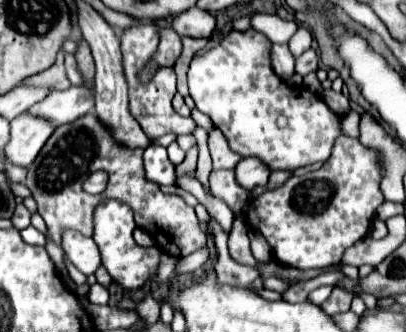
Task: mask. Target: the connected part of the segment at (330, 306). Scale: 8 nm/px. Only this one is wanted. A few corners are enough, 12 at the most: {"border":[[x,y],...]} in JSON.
{"border":[[333,288],[331,296],[321,304],[329,316],[347,312],[351,292]]}

